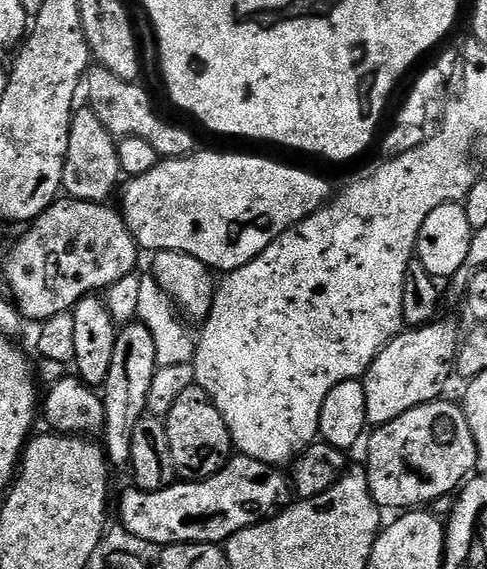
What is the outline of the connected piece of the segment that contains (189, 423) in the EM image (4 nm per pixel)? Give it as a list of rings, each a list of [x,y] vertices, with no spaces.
[[[200,386],[183,392],[165,417],[169,436],[169,458],[176,475],[183,480],[202,480],[216,474],[232,457],[231,433],[225,428],[225,416],[208,400]]]

